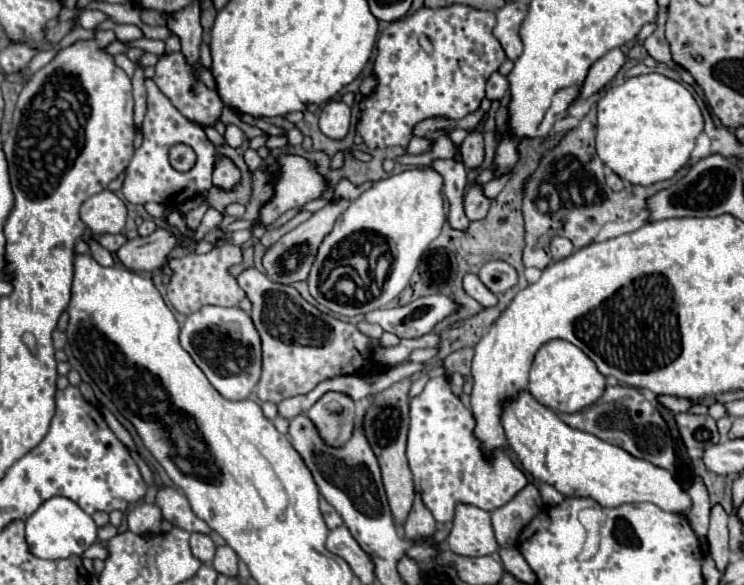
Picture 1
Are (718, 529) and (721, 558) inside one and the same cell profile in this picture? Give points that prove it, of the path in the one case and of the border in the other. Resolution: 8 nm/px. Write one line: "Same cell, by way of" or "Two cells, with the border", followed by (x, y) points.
Same cell, by way of (716, 543)

